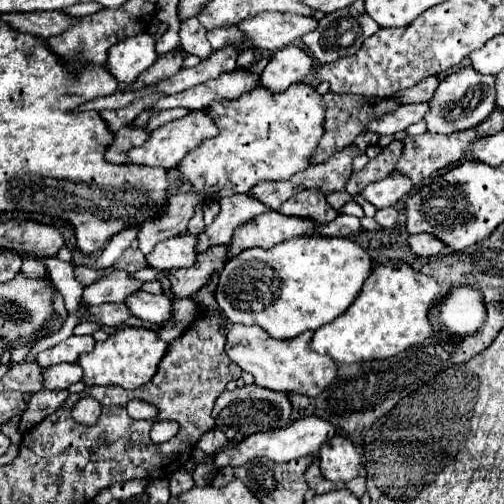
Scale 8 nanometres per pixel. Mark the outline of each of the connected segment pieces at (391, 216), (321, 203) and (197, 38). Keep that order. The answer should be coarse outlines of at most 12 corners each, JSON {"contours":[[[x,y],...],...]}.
{"contours":[[[398,207],[380,209],[374,221],[380,227],[394,227],[400,215]],[[304,189],[282,207],[286,215],[330,223],[338,217],[320,191]],[[198,19],[180,25],[180,43],[188,55],[208,59],[214,51]]]}

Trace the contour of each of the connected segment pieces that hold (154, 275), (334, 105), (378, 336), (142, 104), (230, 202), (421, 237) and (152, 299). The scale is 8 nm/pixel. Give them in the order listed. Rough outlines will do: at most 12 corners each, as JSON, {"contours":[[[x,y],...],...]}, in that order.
{"contours":[[[146,267],[131,274],[143,282],[169,279],[170,271]],[[324,95],[324,135],[312,165],[348,147],[398,103],[380,97]],[[376,263],[310,347],[336,363],[398,355],[432,335],[440,285]],[[146,95],[124,109],[100,111],[106,127],[116,133],[130,125],[160,95]],[[250,195],[220,199],[196,255],[230,243],[238,225],[268,211]],[[428,233],[408,237],[418,257],[436,257],[444,243]],[[164,293],[128,295],[124,305],[132,317],[162,325],[172,301]]]}

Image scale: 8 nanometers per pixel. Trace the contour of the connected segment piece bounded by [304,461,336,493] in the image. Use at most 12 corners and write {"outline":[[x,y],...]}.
{"outline":[[318,461],[306,469],[304,479],[314,493],[328,493],[336,485],[320,473]]}

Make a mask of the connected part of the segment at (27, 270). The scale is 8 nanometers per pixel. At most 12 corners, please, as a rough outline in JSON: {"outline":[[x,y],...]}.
{"outline":[[26,259],[22,273],[30,279],[46,277],[46,267],[42,261]]}

